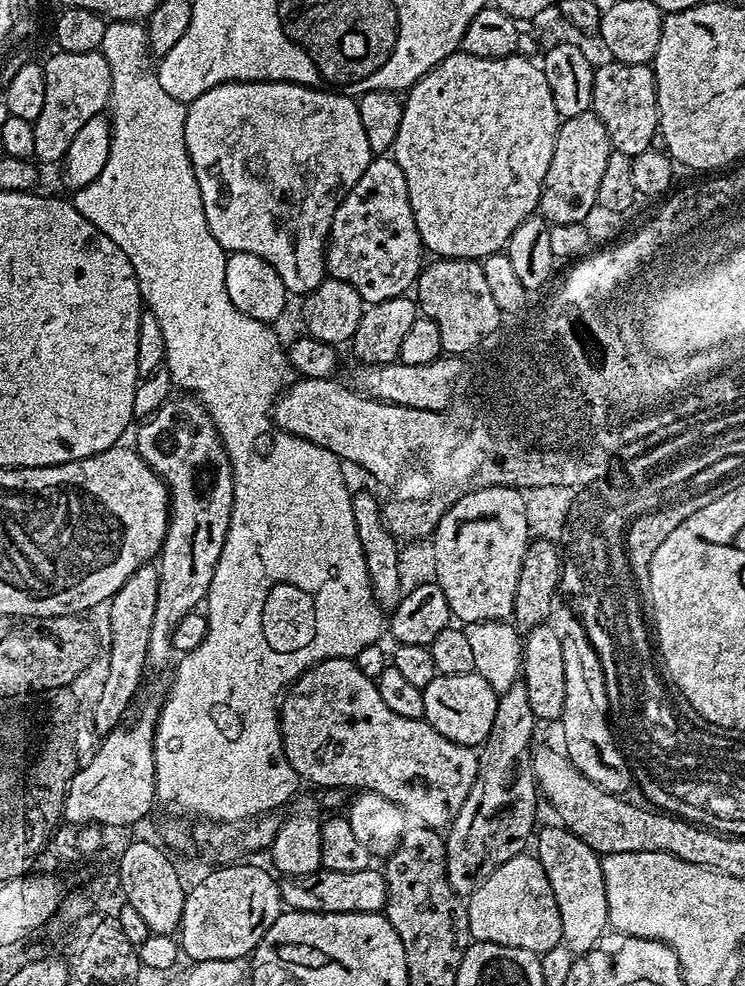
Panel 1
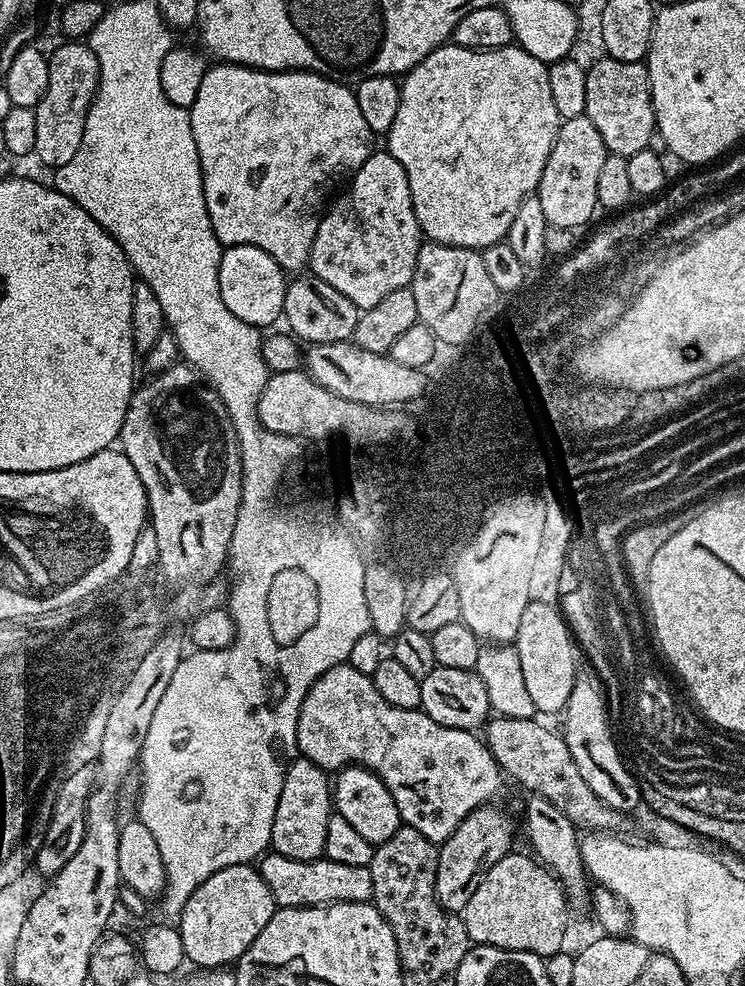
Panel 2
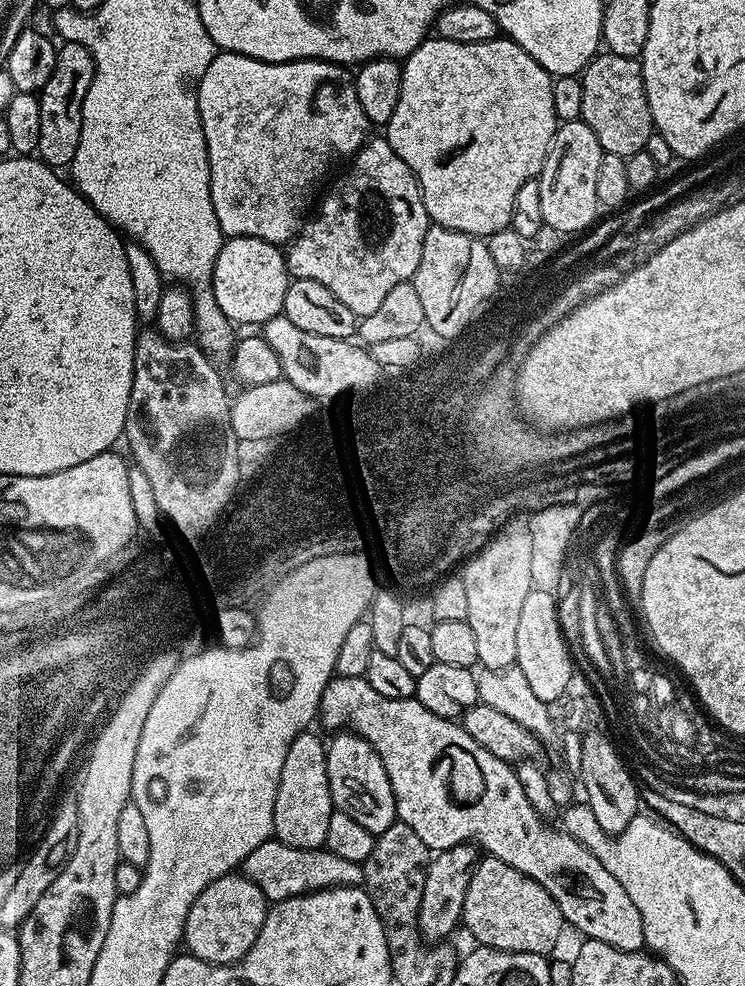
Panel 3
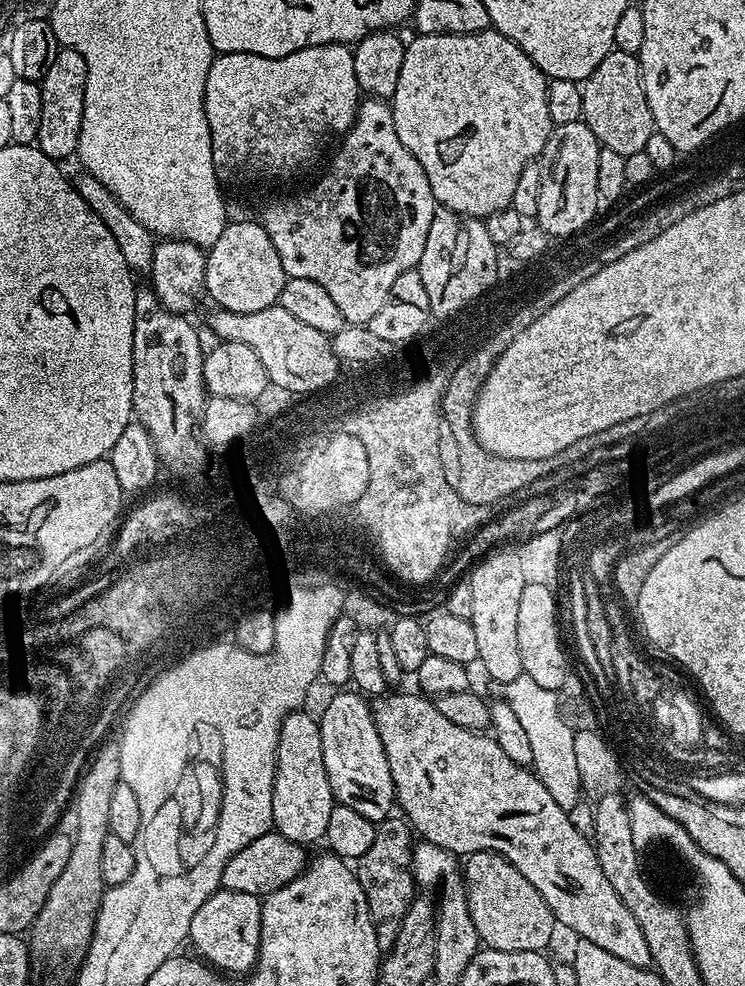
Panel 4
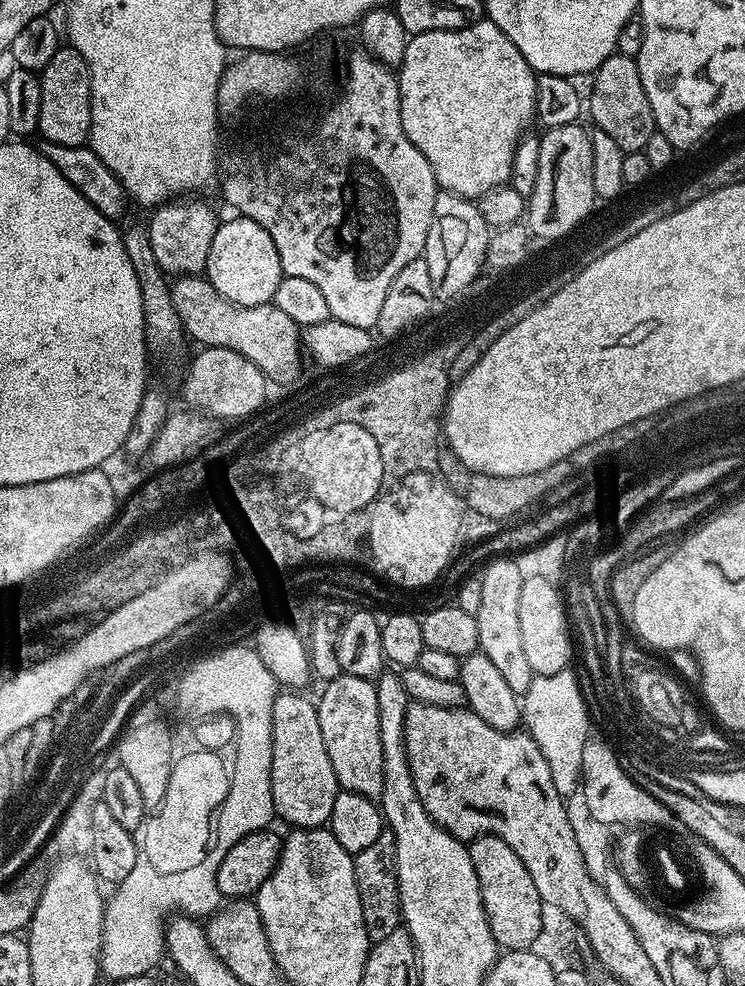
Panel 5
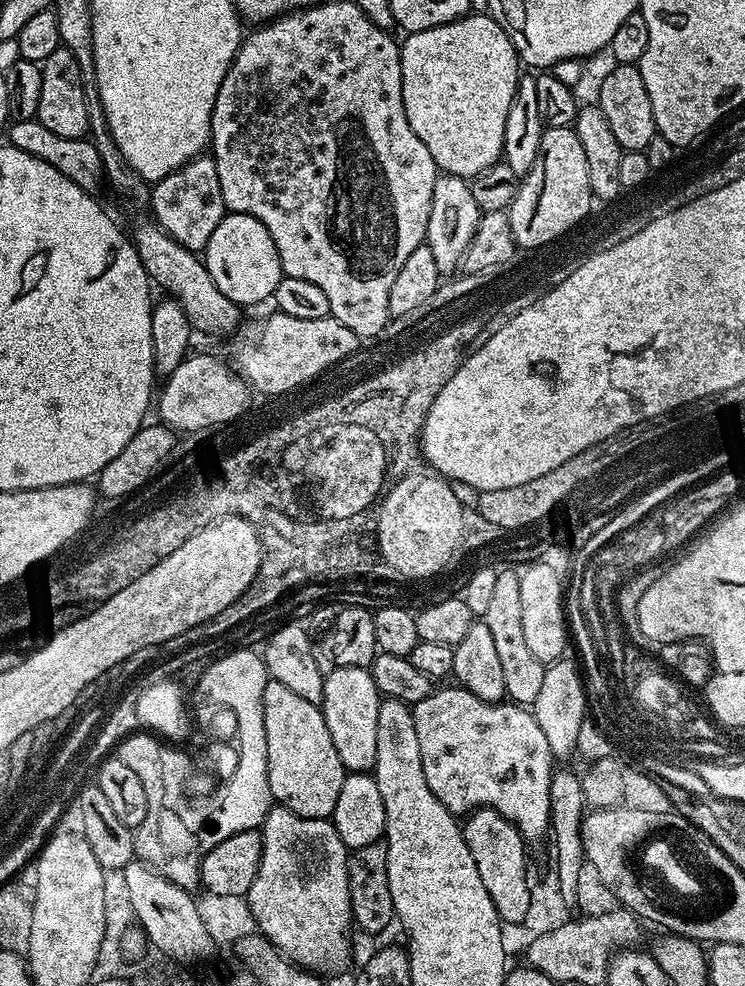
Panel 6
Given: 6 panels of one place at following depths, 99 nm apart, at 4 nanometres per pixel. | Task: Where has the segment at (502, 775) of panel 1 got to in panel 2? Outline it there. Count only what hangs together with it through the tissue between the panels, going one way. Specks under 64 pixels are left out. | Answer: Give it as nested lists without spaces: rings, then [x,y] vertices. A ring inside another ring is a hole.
[[[489,802],[475,808],[439,845],[438,870],[436,871],[436,897],[447,912],[463,913],[466,902],[470,902],[470,894],[478,890],[478,882],[502,858],[506,858],[508,853],[513,851],[512,839],[518,832],[518,824],[512,821],[512,816],[508,812],[503,812],[500,808],[495,808],[495,803]]]

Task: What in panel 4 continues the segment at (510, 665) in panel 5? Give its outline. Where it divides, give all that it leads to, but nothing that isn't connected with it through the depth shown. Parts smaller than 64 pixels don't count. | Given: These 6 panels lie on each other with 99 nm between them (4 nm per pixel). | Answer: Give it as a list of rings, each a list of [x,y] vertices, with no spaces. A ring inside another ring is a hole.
[[[497,550],[485,556],[471,569],[466,582],[470,586],[470,603],[474,606],[471,622],[478,642],[479,667],[484,667],[485,674],[497,680],[497,685],[514,682],[514,678],[524,675],[522,653],[518,650],[518,602],[525,582],[518,552]]]

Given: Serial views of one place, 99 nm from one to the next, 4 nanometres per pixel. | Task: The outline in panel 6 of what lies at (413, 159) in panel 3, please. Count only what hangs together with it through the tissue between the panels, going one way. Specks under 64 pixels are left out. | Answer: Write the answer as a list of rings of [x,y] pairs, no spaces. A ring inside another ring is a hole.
[[[469,14],[463,16],[460,20],[455,20],[442,26],[434,26],[430,30],[422,30],[405,35],[400,44],[400,65],[402,66],[402,102],[406,110],[406,118],[410,122],[410,130],[422,138],[426,150],[430,150],[430,158],[434,158],[437,169],[441,173],[450,176],[462,176],[465,178],[475,178],[482,174],[492,164],[501,159],[504,150],[504,139],[506,138],[506,114],[510,114],[510,102],[514,102],[514,94],[518,90],[518,82],[522,75],[522,61],[520,55],[516,53],[514,42],[502,30],[502,26],[497,20],[493,20],[491,15],[476,16]]]

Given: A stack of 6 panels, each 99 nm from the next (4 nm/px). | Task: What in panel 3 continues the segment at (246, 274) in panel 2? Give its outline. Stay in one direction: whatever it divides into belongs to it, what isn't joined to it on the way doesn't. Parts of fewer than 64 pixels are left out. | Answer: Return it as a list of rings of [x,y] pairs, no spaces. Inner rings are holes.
[[[253,236],[227,237],[223,246],[220,247],[220,253],[212,271],[212,293],[218,302],[218,310],[222,310],[222,314],[226,314],[226,318],[236,326],[240,324],[262,326],[270,318],[281,315],[289,283],[285,253],[277,245]]]

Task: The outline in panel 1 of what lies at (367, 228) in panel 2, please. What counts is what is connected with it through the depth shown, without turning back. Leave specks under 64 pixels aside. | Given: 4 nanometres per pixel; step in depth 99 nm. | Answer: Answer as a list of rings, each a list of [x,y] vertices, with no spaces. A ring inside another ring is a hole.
[[[384,154],[377,155],[370,166],[366,166],[362,178],[358,178],[358,182],[354,182],[352,189],[344,195],[343,202],[334,214],[334,222],[326,241],[327,275],[333,280],[341,280],[354,286],[365,305],[377,304],[386,302],[386,298],[405,295],[415,285],[425,260],[426,249],[420,242],[418,226],[414,222],[406,178],[395,159]]]

